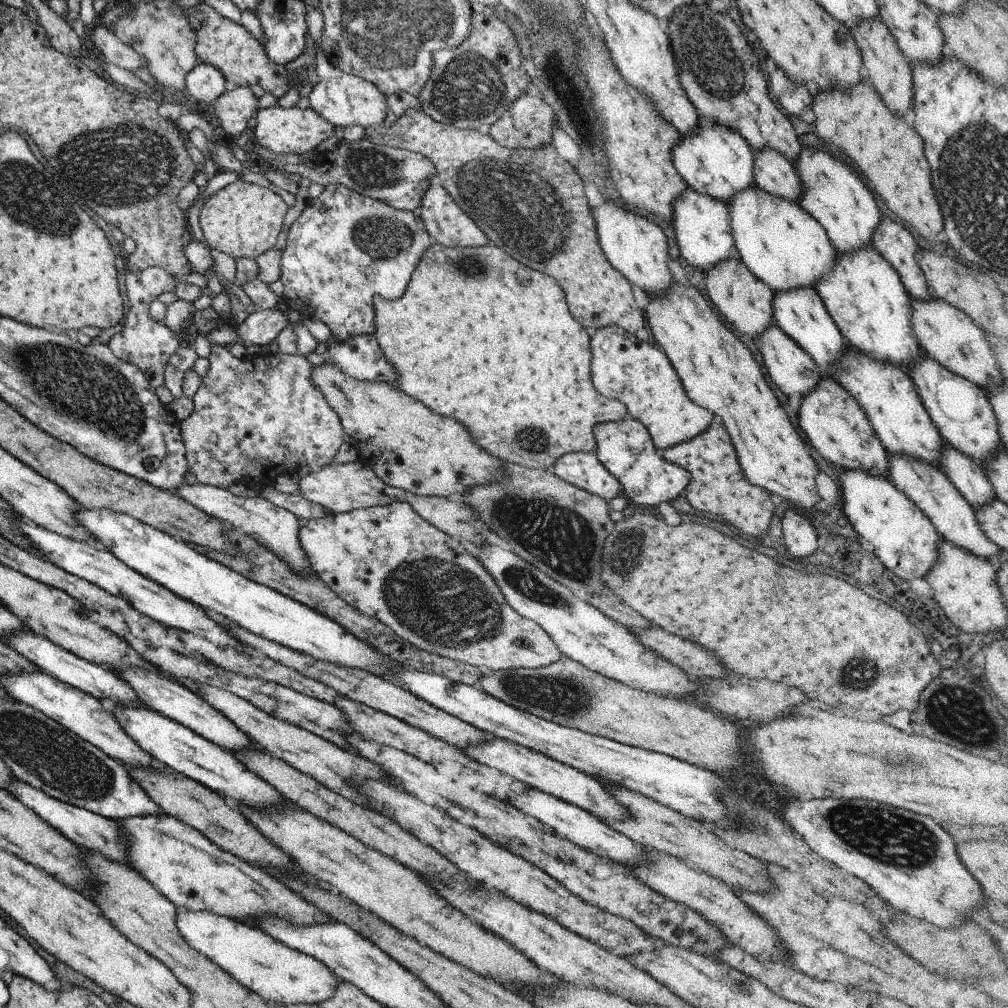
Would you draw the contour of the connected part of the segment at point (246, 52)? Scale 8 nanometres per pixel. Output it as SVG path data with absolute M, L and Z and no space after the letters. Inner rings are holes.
M203 2L187 7L183 14L196 34L194 51L197 60L217 67L217 70L222 72L227 87L249 87L251 84L257 84L263 92L271 94L276 99L287 92L285 67L271 62L265 54L263 45L243 26L219 15Z

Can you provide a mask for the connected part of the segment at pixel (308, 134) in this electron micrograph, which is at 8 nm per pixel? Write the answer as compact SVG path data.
M274 105L269 108L255 110L255 129L253 136L260 147L275 154L304 155L314 151L317 144L334 134L334 126L319 116L311 107L297 106L282 108Z

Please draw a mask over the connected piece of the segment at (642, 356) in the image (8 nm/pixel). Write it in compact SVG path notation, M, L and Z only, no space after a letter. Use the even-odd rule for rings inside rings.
M609 325L596 330L589 349L593 389L605 398L621 401L627 417L638 420L647 429L659 452L693 438L711 424L713 413L687 398L679 377L657 345L638 340L619 326Z

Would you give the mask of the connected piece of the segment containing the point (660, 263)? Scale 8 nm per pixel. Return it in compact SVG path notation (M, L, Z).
M610 200L590 209L597 240L609 264L629 282L649 295L660 295L674 281L667 269L665 235L656 222L633 210L626 211Z

